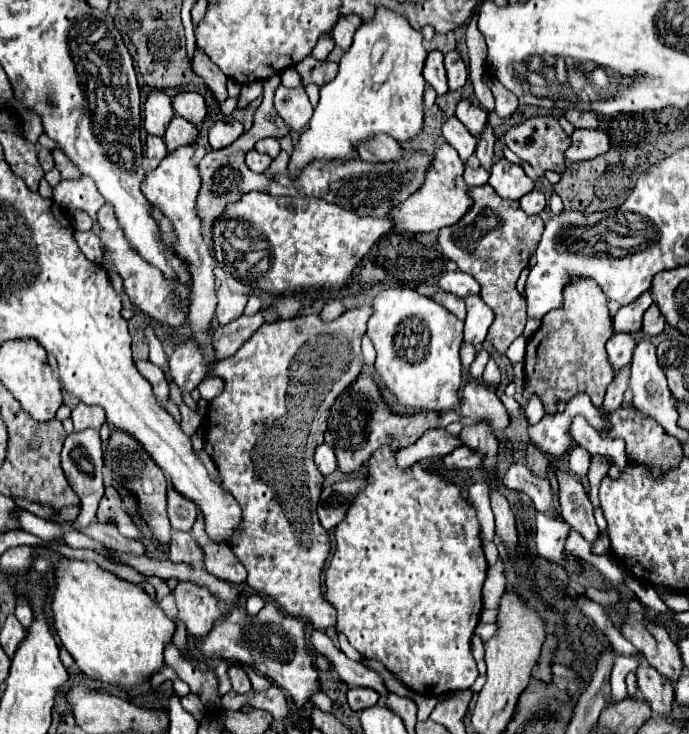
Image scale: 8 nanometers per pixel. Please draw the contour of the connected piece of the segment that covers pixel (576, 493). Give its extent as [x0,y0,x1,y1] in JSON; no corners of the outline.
[557,473,599,547]

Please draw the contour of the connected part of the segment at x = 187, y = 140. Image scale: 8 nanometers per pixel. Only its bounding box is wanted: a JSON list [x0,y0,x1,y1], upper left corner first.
[163,115,199,153]

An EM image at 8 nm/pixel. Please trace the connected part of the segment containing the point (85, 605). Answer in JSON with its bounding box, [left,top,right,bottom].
[53,559,175,687]

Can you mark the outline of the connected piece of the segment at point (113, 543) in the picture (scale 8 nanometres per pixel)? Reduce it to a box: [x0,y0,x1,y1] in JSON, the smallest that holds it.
[85,521,145,555]

